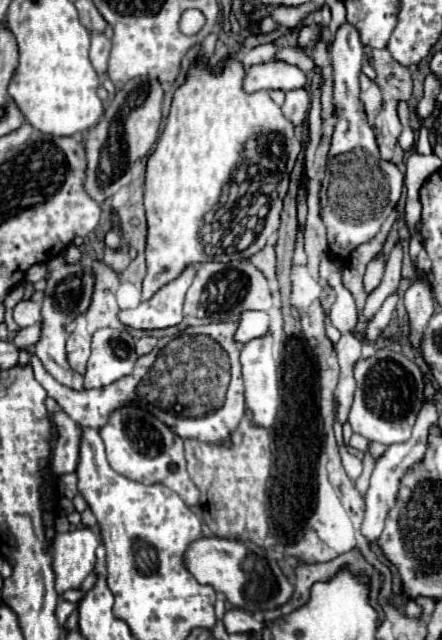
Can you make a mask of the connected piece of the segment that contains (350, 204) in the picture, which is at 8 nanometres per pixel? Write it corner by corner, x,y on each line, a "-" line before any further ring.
350,23
340,25
330,47
338,123
332,135
330,161
326,169
326,173
330,173
326,187
328,203
322,209
324,223
328,229
328,251
332,257
338,259
346,259
360,243
370,241
378,233
384,219
396,207
404,183
404,175
400,173
400,169
380,157
374,129
362,113
362,105
358,99
358,75
362,57
364,47
360,43
360,33
356,31
356,27
352,27

